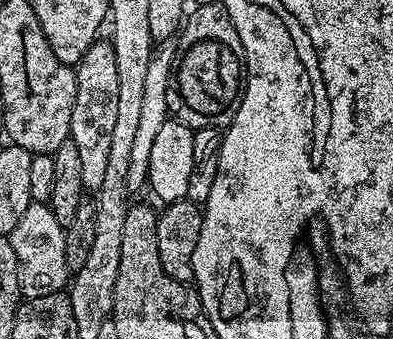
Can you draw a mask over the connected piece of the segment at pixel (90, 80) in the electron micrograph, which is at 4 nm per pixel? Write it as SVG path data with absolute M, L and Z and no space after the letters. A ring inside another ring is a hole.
M99 39L88 47L84 59L76 66L76 107L72 107L70 140L76 143L80 155L82 188L97 191L104 183L104 170L108 164L108 155L112 144L112 131L116 127L118 86L116 80L116 55L109 40Z

